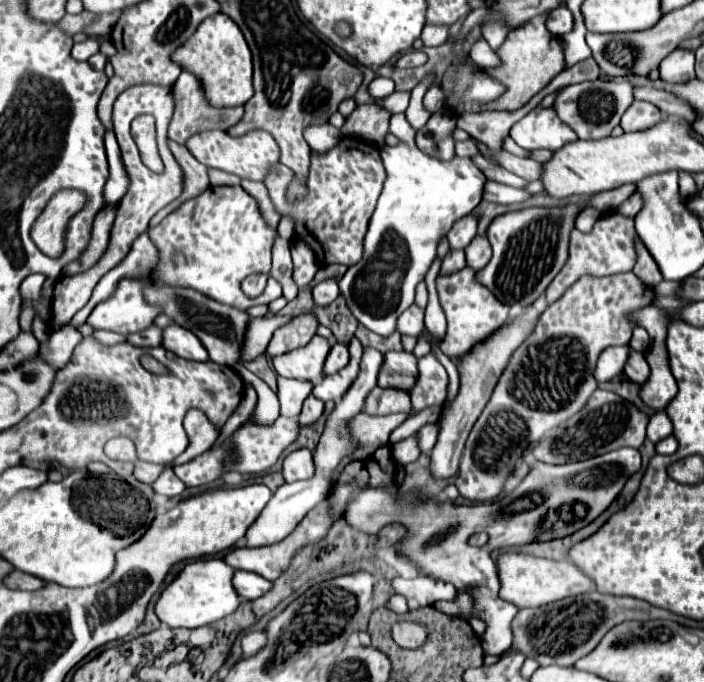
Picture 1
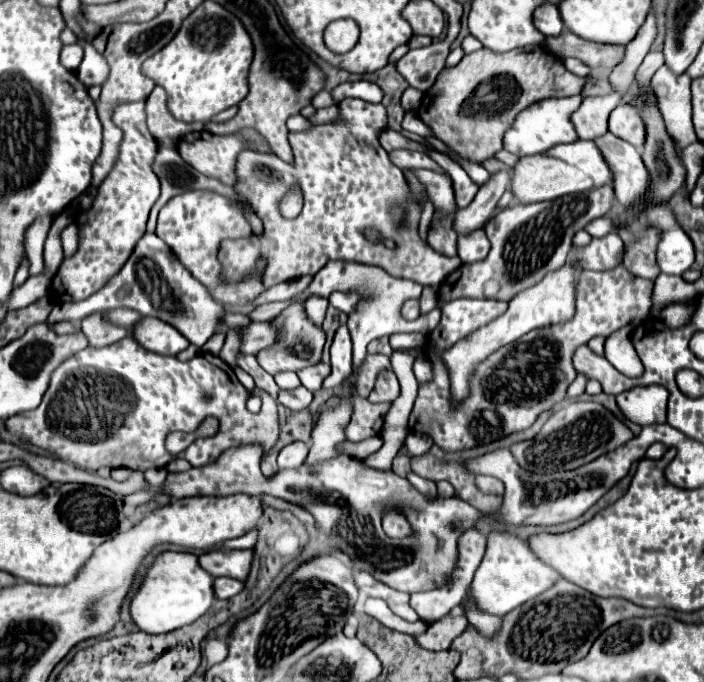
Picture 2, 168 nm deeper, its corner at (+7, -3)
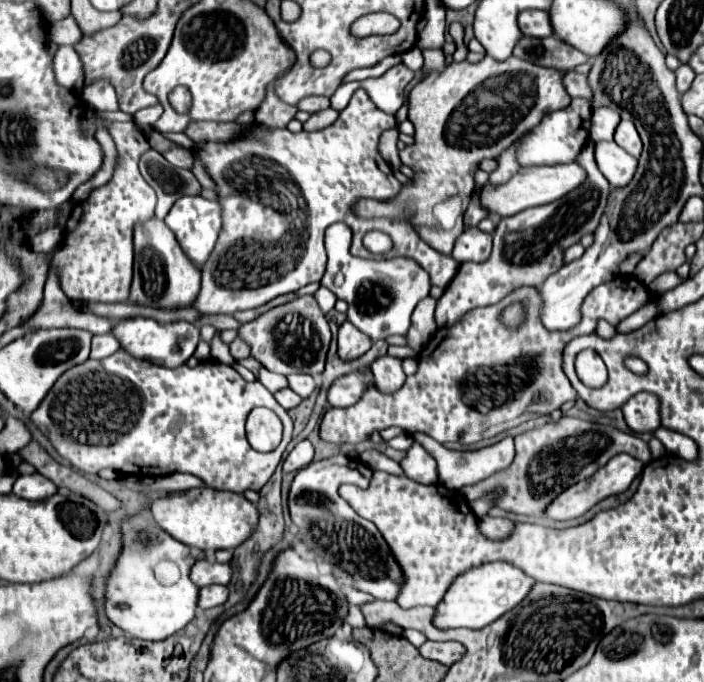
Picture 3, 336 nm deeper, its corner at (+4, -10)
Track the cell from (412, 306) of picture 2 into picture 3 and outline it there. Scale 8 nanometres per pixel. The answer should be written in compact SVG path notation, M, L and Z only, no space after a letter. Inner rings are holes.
M427 297L415 307L411 315L411 329L407 333L407 341L409 341L409 347L415 349L417 353L427 345L427 341L437 329L433 311L435 311L435 299Z

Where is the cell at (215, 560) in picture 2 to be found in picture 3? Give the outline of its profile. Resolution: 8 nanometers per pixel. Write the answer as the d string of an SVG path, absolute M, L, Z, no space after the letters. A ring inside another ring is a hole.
M201 559L191 569L191 581L199 587L213 585L213 583L229 585L231 575L233 575L233 567L229 563L217 563L211 559Z

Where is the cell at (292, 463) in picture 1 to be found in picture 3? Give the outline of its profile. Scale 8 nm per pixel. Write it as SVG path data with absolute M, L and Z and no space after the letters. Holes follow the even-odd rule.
M301 441L295 445L295 449L283 461L283 471L285 473L299 471L299 469L307 467L311 463L311 459L313 459L313 445L309 441Z

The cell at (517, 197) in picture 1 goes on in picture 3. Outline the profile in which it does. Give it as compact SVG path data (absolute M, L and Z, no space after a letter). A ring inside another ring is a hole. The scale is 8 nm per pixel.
M471 199L469 207L465 211L465 223L477 223L477 221L481 221L485 217L493 217L493 215L487 209L483 209L477 199Z

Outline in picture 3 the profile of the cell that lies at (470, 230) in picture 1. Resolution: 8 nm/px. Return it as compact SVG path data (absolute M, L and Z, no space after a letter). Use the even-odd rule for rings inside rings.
M511 145L507 151L503 151L497 161L499 161L499 167L489 177L491 187L507 183L519 171L519 163L515 161L515 145Z

